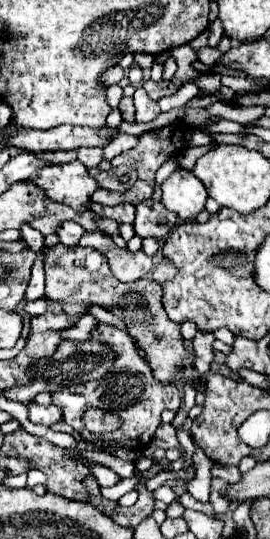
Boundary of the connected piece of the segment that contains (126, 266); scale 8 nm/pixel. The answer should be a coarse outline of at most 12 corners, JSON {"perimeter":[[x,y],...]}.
{"perimeter":[[86,232],[80,246],[100,250],[120,282],[152,270],[144,250],[118,248],[102,232]]}

